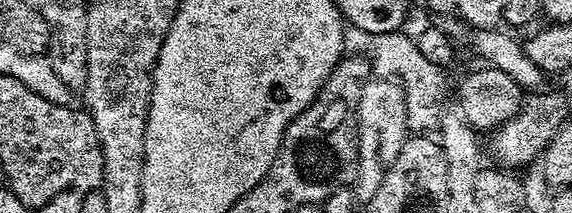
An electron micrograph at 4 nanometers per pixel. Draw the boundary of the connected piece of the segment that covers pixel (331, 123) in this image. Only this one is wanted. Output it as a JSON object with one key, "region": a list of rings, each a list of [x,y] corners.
{"region":[[[345,57],[338,60],[331,69],[328,77],[316,92],[314,99],[304,108],[291,123],[287,123],[282,130],[282,135],[303,135],[303,143],[331,143],[331,147],[343,147],[343,163],[347,163],[347,171],[343,171],[343,181],[347,187],[355,183],[359,171],[359,157],[357,147],[351,139],[342,132],[349,123],[339,116],[337,108],[349,101],[349,89],[360,90],[365,82],[372,76],[372,66],[365,59]]]}

